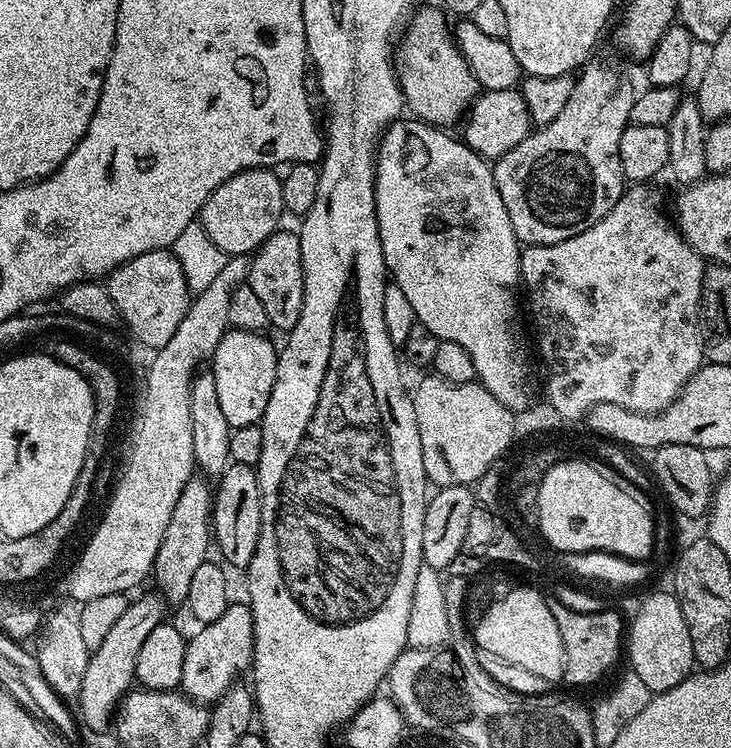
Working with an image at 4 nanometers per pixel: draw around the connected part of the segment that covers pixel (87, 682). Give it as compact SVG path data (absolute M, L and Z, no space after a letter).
M156 594L133 599L126 614L122 614L122 618L118 618L118 622L110 629L102 646L98 646L98 650L89 655L78 697L80 703L78 716L83 727L85 724L92 732L104 732L107 728L109 731L124 697L128 695L136 679L138 654L142 650L142 642L146 642L154 626L165 623L163 607L165 608L165 605L161 597Z

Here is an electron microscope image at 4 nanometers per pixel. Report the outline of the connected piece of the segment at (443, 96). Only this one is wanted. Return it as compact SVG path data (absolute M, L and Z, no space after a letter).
M425 6L419 9L399 37L398 79L407 111L415 119L433 126L459 125L469 109L475 105L482 87L476 80L472 67L460 53L450 24L448 28L449 17L437 8Z

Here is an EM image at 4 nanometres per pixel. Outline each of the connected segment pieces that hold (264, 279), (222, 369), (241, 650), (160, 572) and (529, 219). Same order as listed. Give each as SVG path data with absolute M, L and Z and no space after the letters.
M277 230L256 249L248 265L246 282L258 294L266 309L269 325L274 329L291 330L302 314L304 302L304 271L302 270L302 246L295 231Z
M232 328L224 333L210 357L210 371L214 378L214 386L218 386L218 402L222 406L222 415L231 428L241 428L251 424L259 424L264 418L266 404L274 390L276 381L277 345L267 340L264 332L251 332L242 328Z
M229 603L216 621L197 627L186 646L186 659L182 662L182 682L179 691L198 704L211 705L236 679L236 671L247 673L254 654L254 622L252 609L247 603Z
M193 478L186 482L178 502L174 506L174 514L170 514L170 526L166 526L166 534L160 543L154 565L154 577L159 595L169 605L183 605L190 594L190 582L197 572L198 566L209 559L208 544L213 543L212 527L212 501L209 481L204 478Z
M608 64L583 65L575 82L570 102L554 122L529 132L514 150L492 164L502 206L510 214L516 239L524 246L557 244L582 234L610 214L626 187L620 143L637 93L632 92L631 82Z

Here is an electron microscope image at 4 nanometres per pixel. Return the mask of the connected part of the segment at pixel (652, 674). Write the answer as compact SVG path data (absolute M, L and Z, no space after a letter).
M671 591L656 592L641 602L626 632L626 660L627 656L632 663L629 664L631 671L636 672L654 694L670 690L693 675L696 659L694 646L690 646L690 630L686 630L682 606Z

